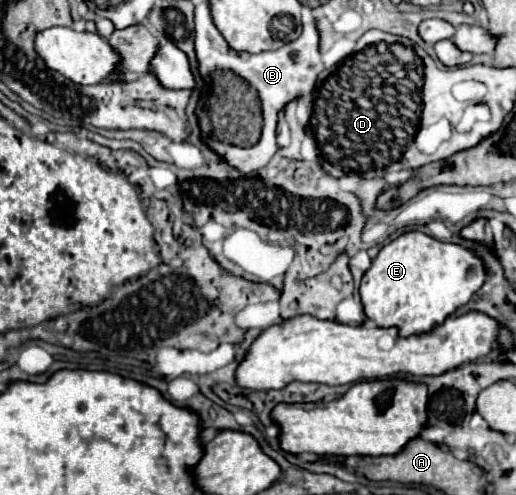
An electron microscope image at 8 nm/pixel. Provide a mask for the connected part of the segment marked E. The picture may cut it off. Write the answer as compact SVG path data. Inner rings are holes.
M408 231L380 249L358 291L366 319L382 329L396 327L400 337L412 337L442 325L454 309L472 299L484 277L484 263L472 251L454 243L442 243L420 231Z

